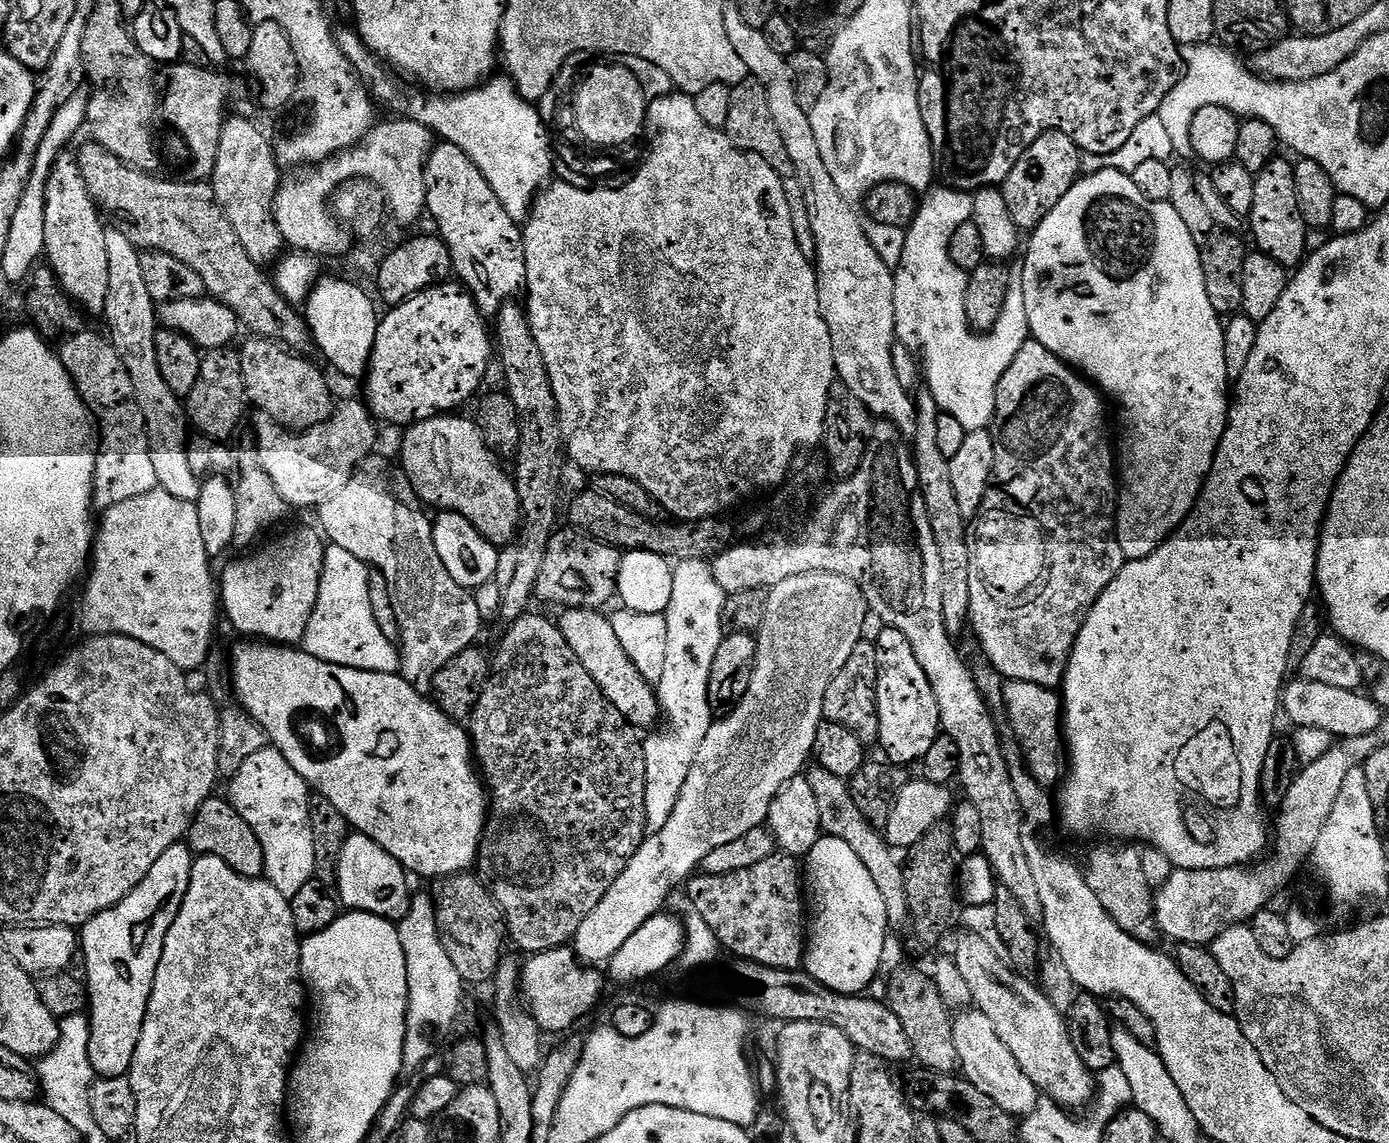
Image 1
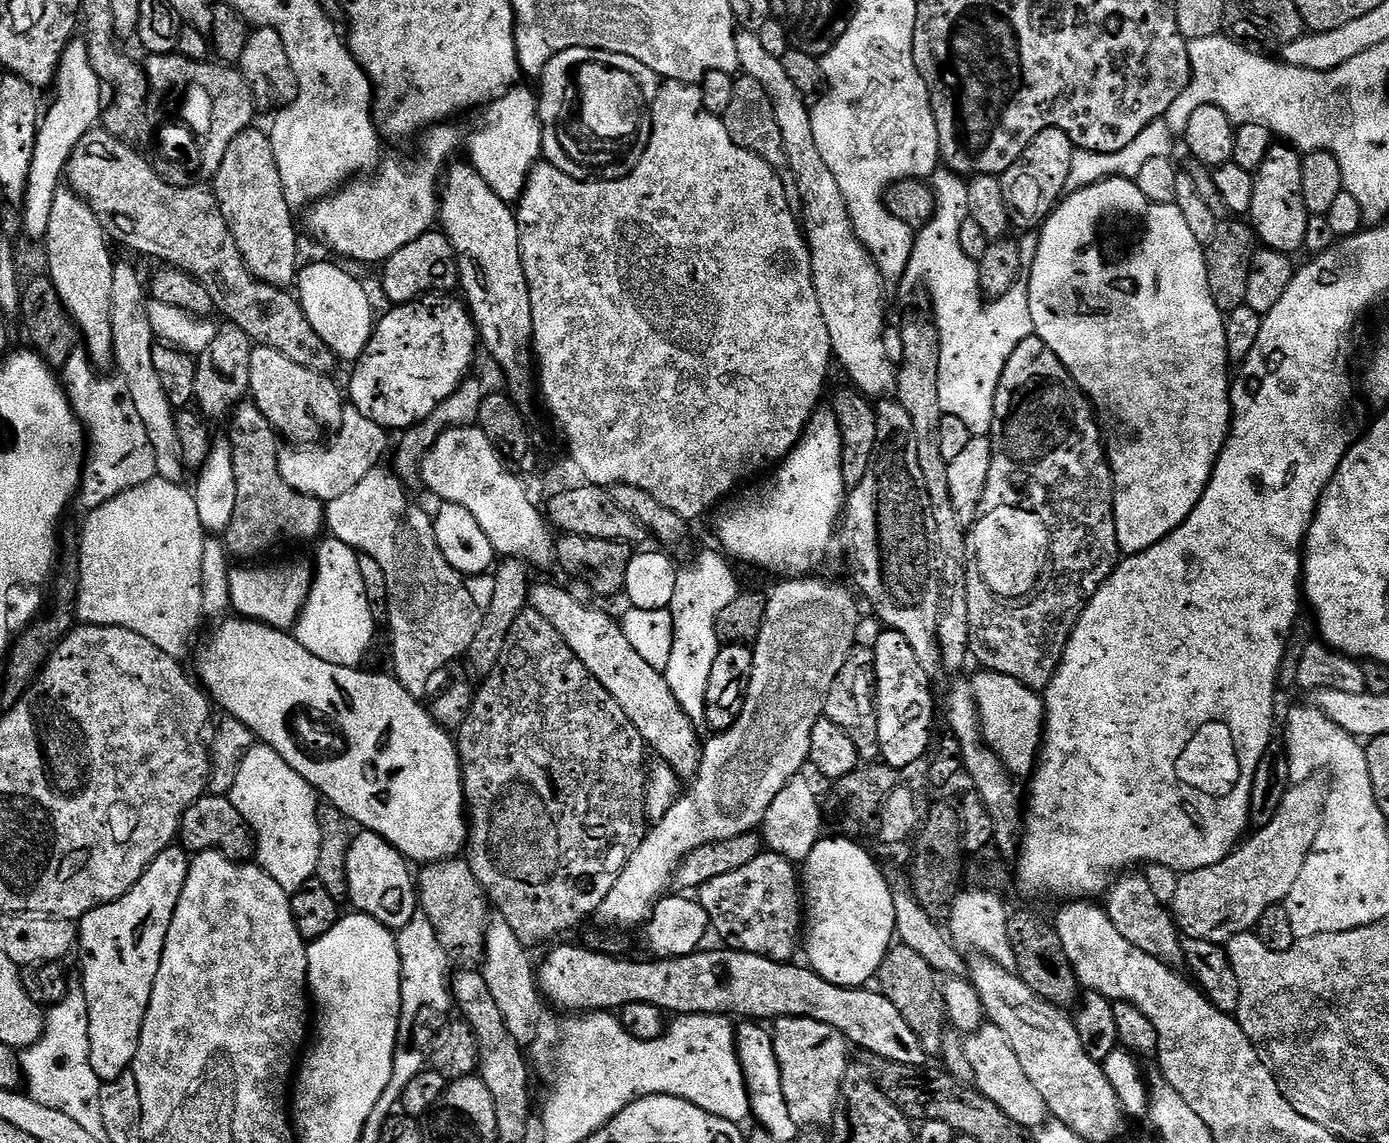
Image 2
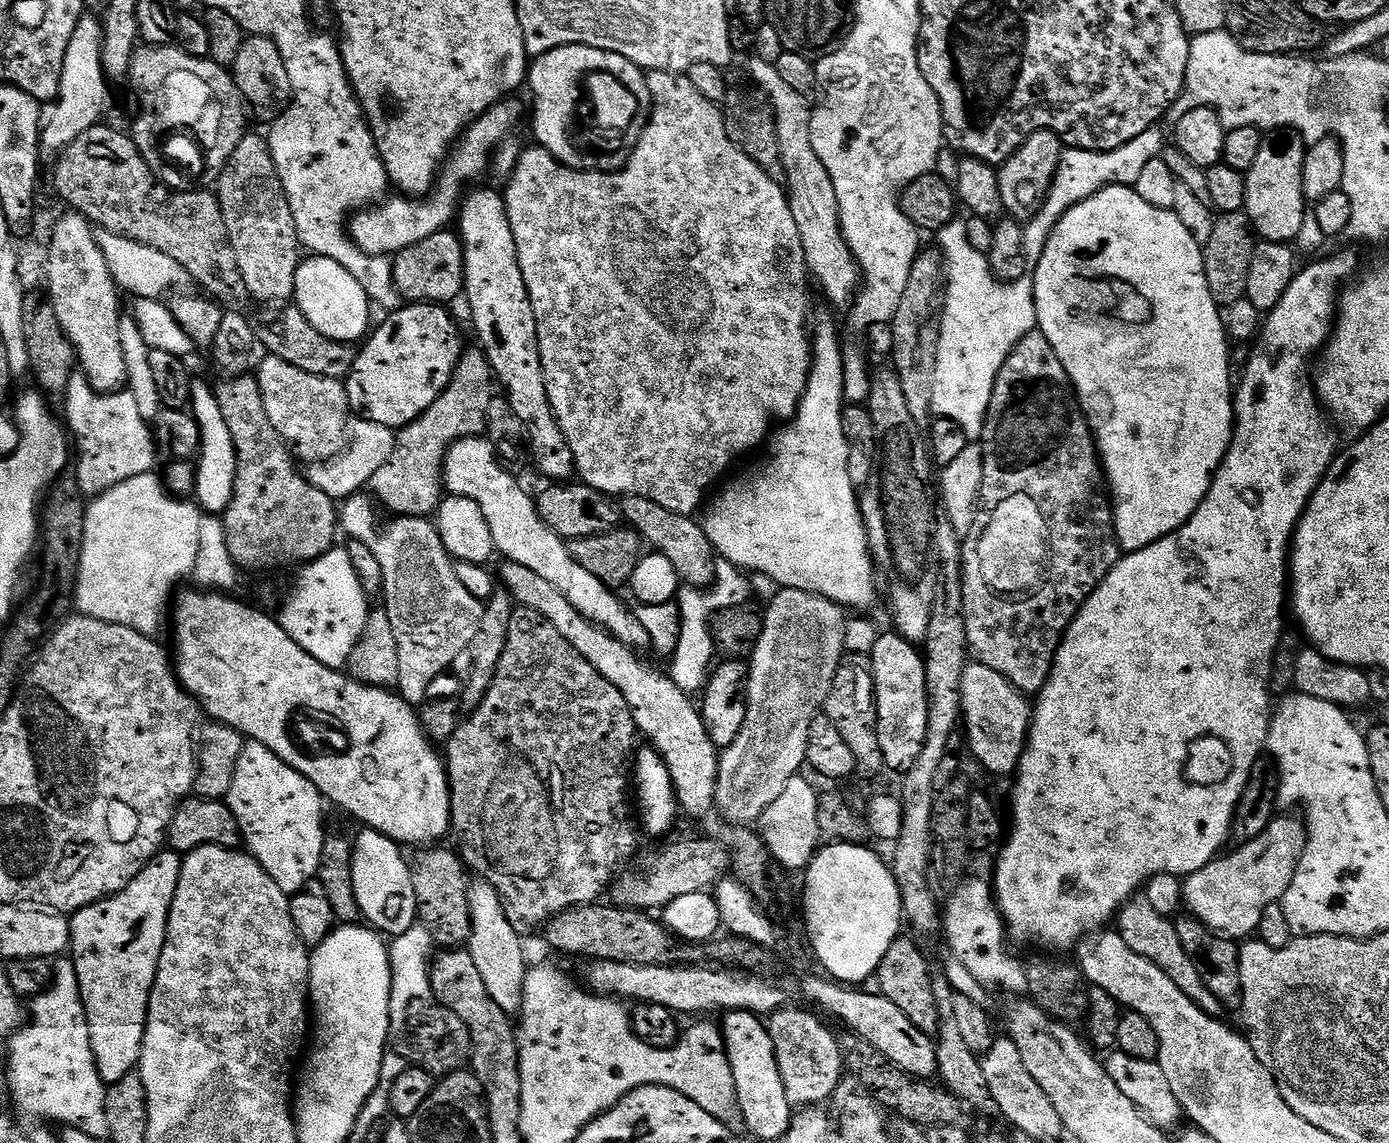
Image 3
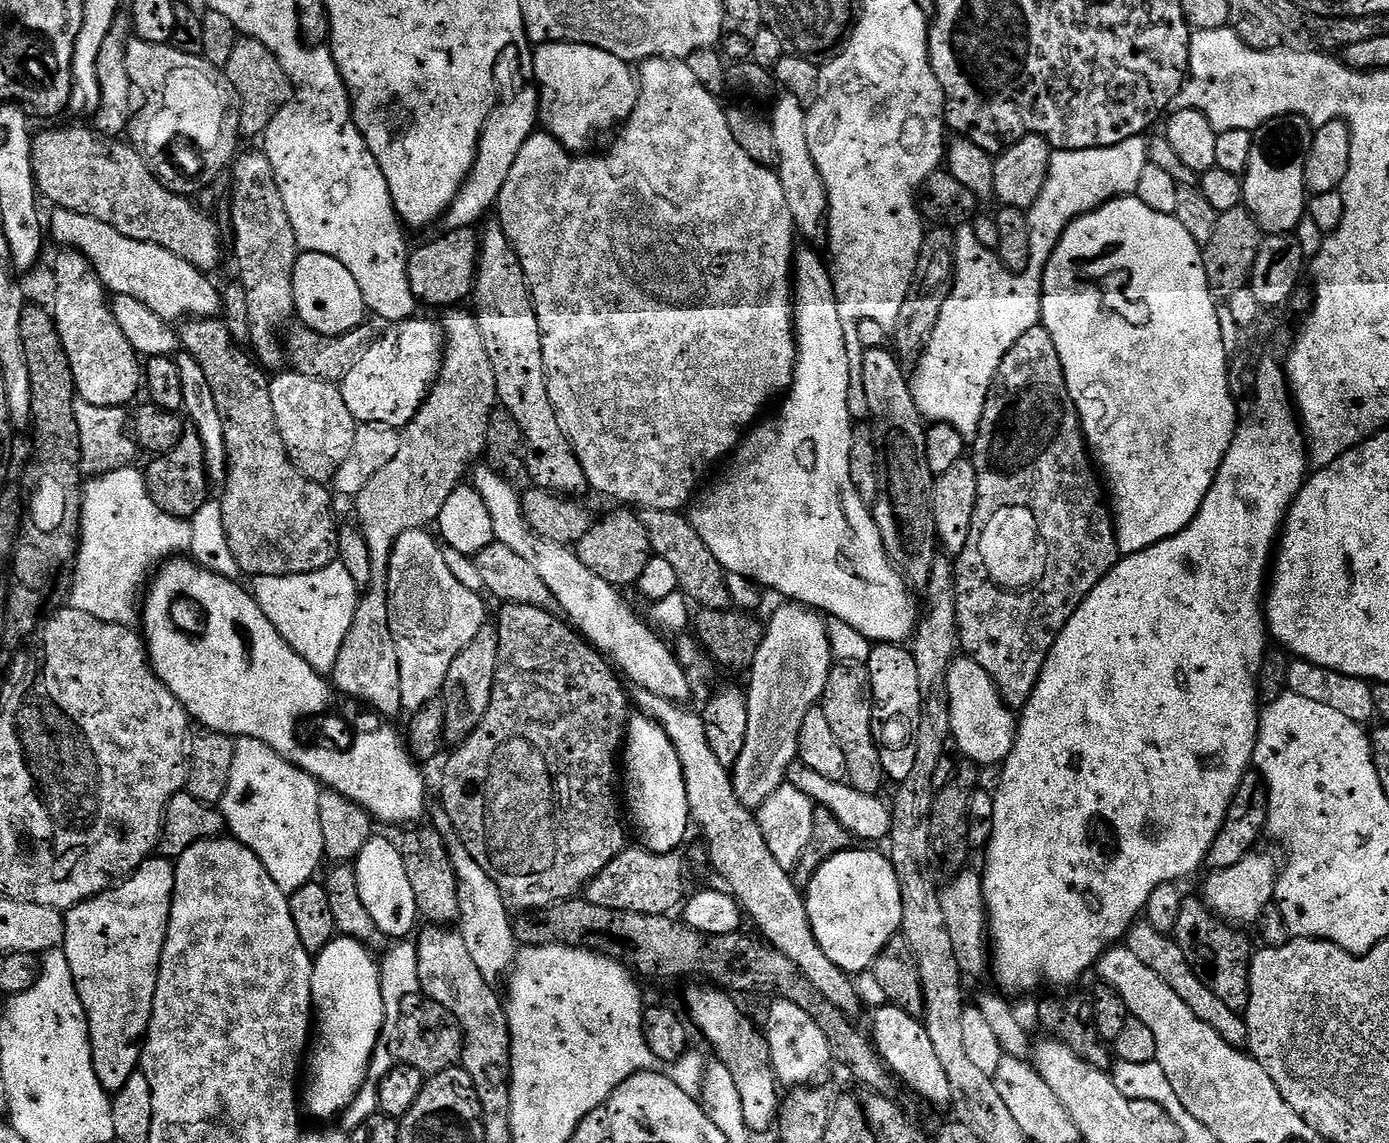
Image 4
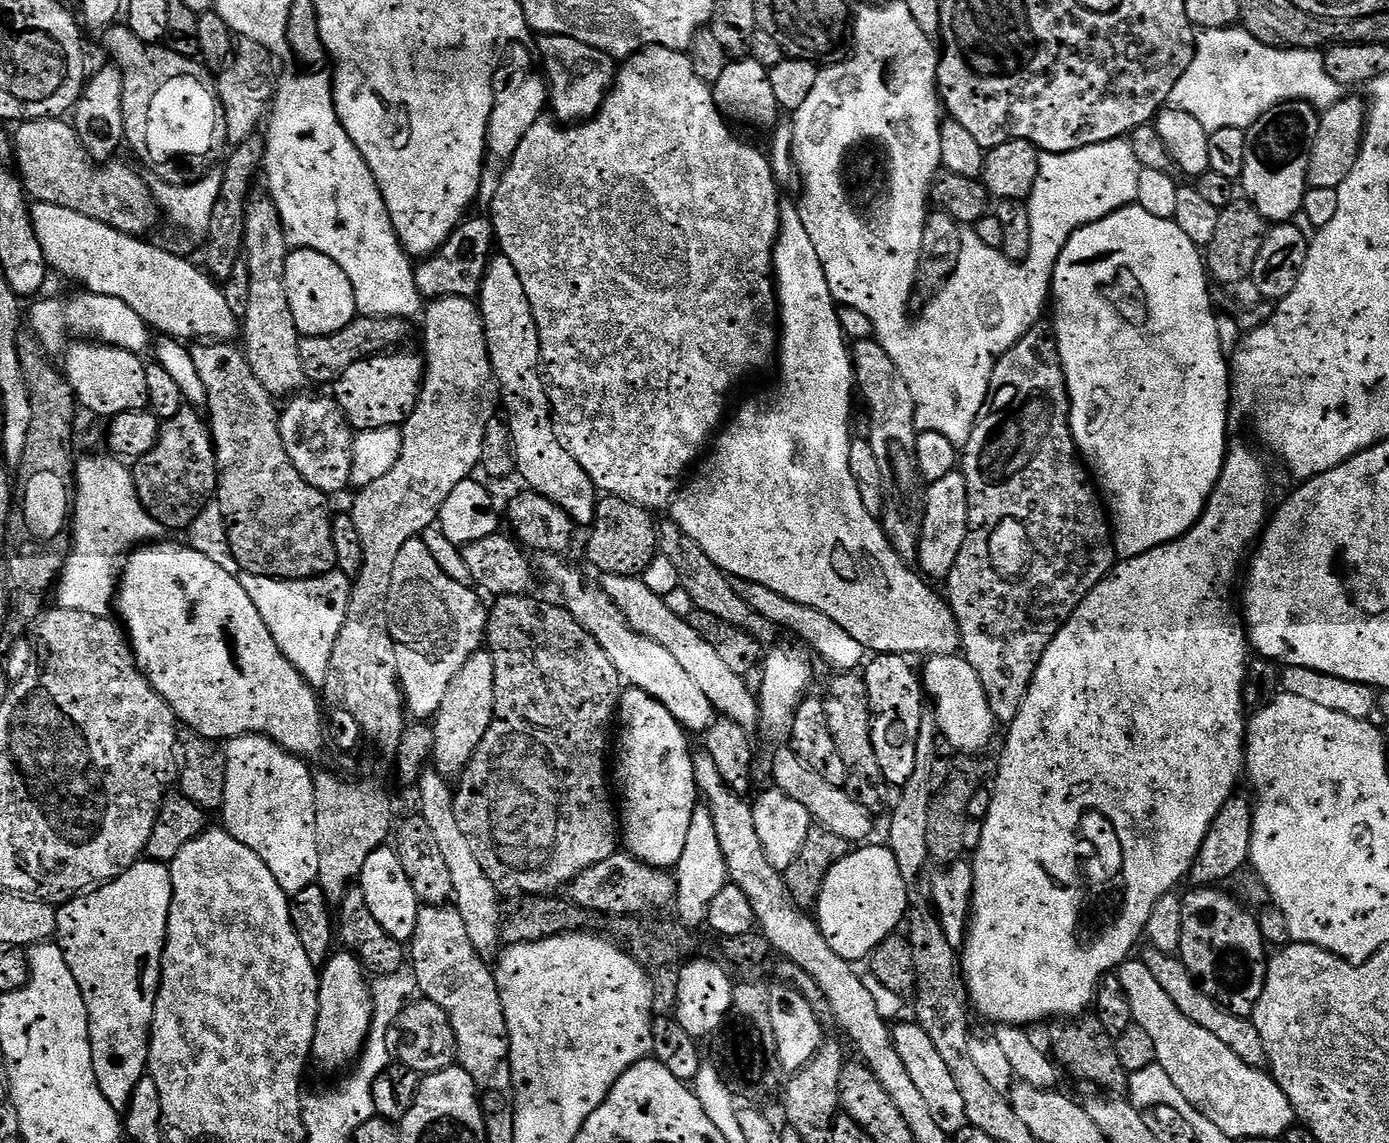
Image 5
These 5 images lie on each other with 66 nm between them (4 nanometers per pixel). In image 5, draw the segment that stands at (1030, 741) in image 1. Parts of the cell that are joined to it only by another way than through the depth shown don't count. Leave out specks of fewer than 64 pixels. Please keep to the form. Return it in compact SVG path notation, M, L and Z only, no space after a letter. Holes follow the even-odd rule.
M963 655L929 656L923 661L922 687L936 713L940 735L955 751L960 754L980 754L980 751L992 740L998 731L990 702L986 702L986 690L974 671L974 666Z

